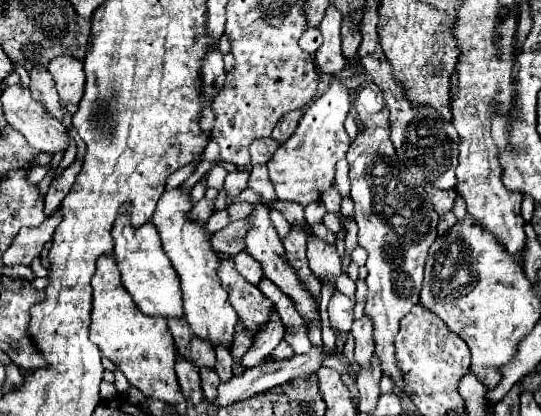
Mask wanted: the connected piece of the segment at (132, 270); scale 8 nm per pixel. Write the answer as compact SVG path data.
M125 203L119 209L119 215L113 225L113 239L115 239L115 259L121 269L121 279L125 289L131 293L135 299L137 307L153 317L183 317L183 307L181 307L181 289L179 289L179 279L177 273L173 271L173 265L169 257L161 251L161 239L157 235L157 229L153 223L143 223L141 227L133 227L129 221L131 205Z

